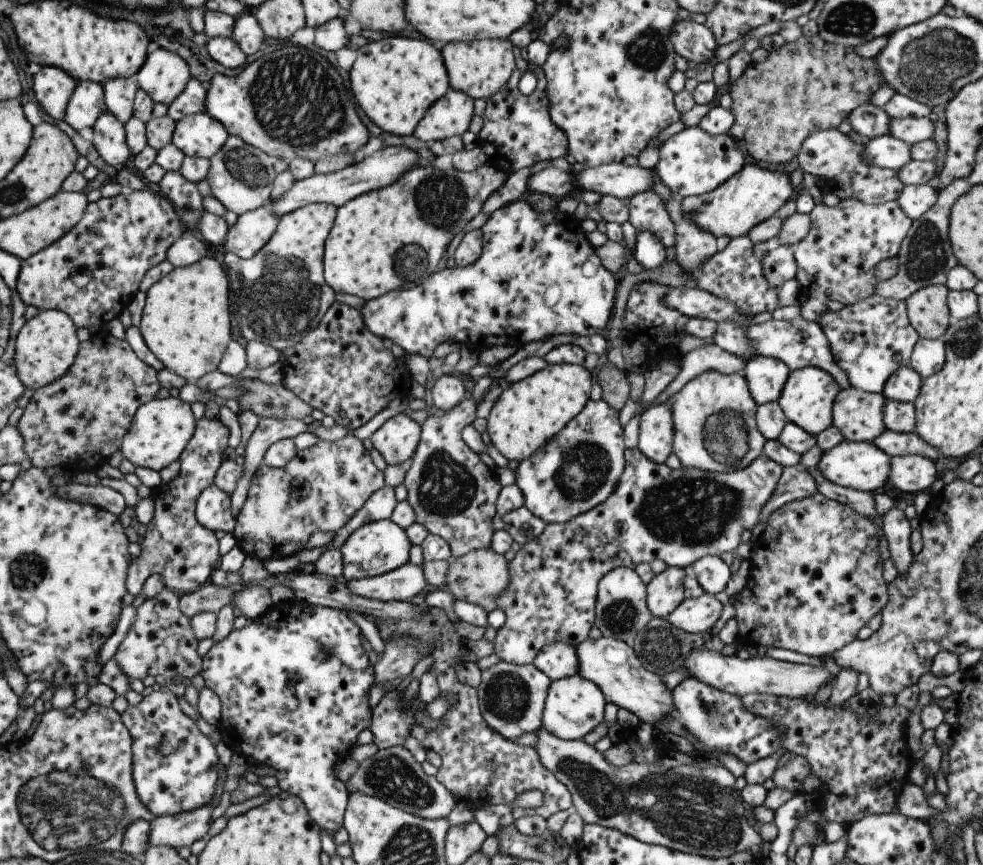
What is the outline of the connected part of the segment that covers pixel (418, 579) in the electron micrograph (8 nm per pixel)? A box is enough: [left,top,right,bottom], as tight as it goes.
[346,562,425,602]

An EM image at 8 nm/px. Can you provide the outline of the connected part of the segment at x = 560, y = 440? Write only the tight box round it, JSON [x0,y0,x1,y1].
[513,399,624,524]

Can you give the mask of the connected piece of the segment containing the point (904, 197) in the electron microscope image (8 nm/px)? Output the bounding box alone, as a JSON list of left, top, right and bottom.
[896,183,936,220]

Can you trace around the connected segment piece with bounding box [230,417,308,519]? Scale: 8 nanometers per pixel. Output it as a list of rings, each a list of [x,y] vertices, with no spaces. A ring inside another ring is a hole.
[[[258,418],[257,426],[245,445],[244,462],[241,476],[230,495],[230,512],[233,519],[245,501],[246,491],[255,470],[262,464],[265,450],[281,439],[293,439],[297,434],[307,433],[308,421],[299,419]]]

